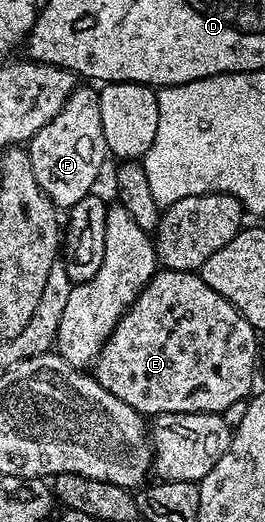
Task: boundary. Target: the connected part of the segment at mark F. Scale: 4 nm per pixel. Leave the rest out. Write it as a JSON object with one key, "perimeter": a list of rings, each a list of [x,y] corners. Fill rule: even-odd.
{"perimeter":[[[92,86],[74,87],[59,113],[27,144],[31,173],[35,173],[39,189],[43,189],[58,209],[68,209],[75,201],[83,201],[83,197],[91,194],[109,155],[109,146],[103,137],[103,117],[99,117],[99,94],[89,87]]]}

